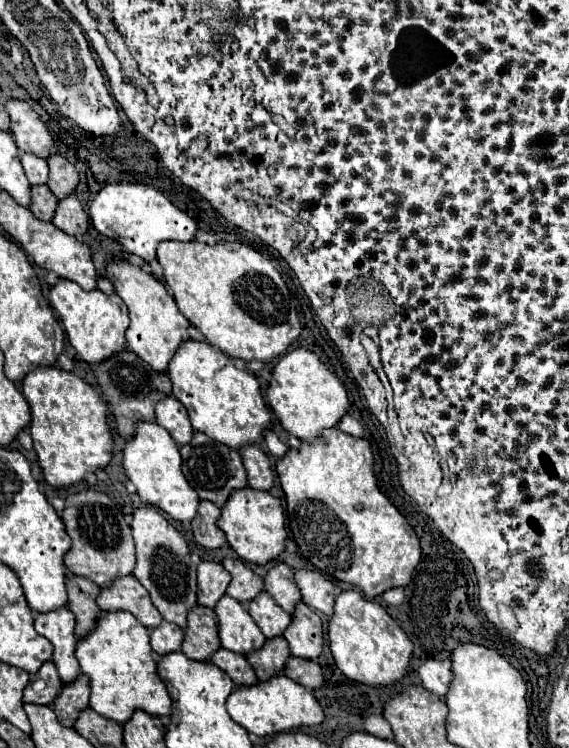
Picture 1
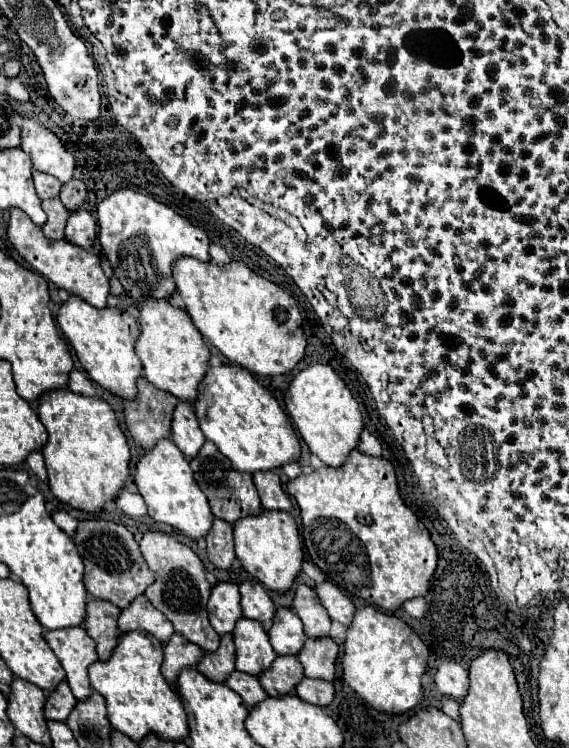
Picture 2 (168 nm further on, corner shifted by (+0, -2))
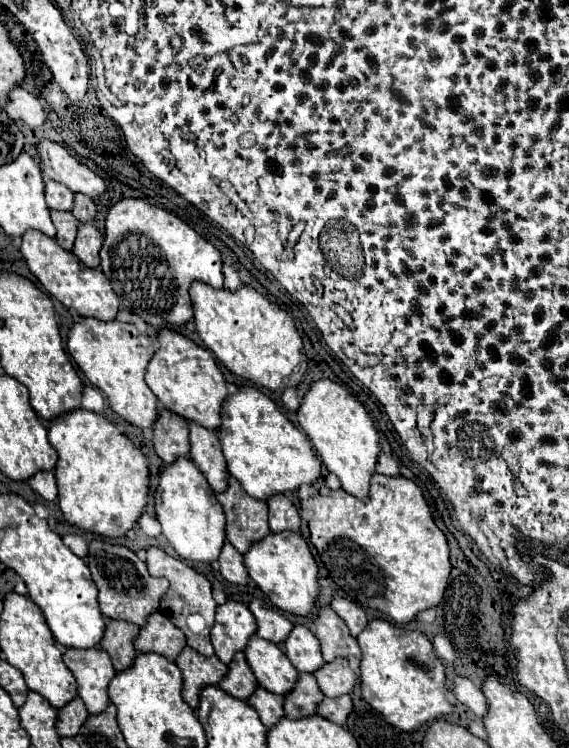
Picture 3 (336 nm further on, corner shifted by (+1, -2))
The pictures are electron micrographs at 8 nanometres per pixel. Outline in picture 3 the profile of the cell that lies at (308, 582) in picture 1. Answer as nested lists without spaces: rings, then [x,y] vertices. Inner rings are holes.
[[[332,597],[330,607],[340,615],[340,619],[348,625],[348,629],[354,637],[364,631],[366,623],[368,623],[368,617],[358,603],[354,603],[350,599],[344,599],[344,597]]]

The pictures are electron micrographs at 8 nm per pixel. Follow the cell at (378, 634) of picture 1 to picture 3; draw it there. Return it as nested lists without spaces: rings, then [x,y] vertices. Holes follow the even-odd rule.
[[[372,619],[356,639],[358,639],[360,651],[362,651],[360,673],[358,673],[362,697],[368,705],[372,705],[378,713],[382,713],[390,725],[394,725],[402,731],[412,731],[428,721],[434,721],[446,713],[452,713],[454,705],[444,695],[444,691],[448,689],[444,665],[434,655],[432,643],[426,639],[426,635],[422,635],[420,631],[402,629],[400,625],[392,625],[390,621],[384,621],[384,619]]]

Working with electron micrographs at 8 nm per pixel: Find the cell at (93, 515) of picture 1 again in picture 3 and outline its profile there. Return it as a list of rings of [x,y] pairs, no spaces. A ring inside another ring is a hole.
[[[96,537],[88,543],[88,555],[84,557],[92,579],[98,587],[98,603],[100,611],[112,619],[124,619],[138,627],[144,625],[150,611],[158,609],[160,597],[168,589],[168,581],[164,577],[152,577],[146,569],[146,563],[136,557],[132,549],[120,543],[110,543],[108,539]]]

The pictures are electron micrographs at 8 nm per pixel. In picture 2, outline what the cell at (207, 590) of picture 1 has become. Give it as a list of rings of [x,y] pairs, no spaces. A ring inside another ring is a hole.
[[[219,583],[211,591],[209,599],[209,621],[219,635],[233,633],[235,623],[243,617],[239,587],[233,583]]]

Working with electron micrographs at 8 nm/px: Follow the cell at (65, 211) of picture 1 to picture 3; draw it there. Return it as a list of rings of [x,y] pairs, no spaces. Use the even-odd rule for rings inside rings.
[[[80,223],[78,235],[74,241],[72,253],[88,267],[100,269],[100,247],[102,247],[102,233],[96,229],[94,223]]]

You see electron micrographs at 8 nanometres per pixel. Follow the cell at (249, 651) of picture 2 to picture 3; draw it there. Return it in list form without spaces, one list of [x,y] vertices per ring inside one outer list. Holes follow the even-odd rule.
[[[252,635],[244,647],[244,655],[258,685],[278,695],[282,695],[282,691],[290,691],[298,671],[294,671],[278,645]]]

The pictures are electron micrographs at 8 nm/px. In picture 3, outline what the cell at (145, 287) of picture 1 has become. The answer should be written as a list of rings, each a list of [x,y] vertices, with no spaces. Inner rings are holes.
[[[164,327],[158,333],[158,343],[160,347],[150,359],[146,369],[146,383],[152,389],[152,393],[160,399],[162,407],[170,409],[172,413],[178,413],[184,419],[196,421],[202,427],[206,425],[208,429],[218,429],[220,403],[226,399],[228,389],[212,353],[196,345],[178,329],[170,329],[170,327]]]

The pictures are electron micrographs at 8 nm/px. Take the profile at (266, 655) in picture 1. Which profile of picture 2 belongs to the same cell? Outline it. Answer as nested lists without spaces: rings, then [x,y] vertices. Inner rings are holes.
[[[277,657],[273,667],[259,675],[259,681],[263,689],[269,693],[269,697],[283,697],[287,693],[295,693],[295,687],[299,685],[299,679],[303,679],[303,667],[297,661],[297,657]]]

